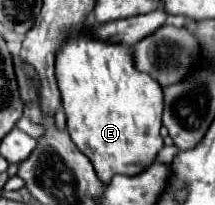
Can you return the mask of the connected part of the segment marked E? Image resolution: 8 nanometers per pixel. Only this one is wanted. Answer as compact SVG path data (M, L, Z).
M83 26L79 32L71 32L67 34L67 38L63 40L59 52L57 52L57 66L55 66L55 74L57 74L57 82L59 82L59 90L61 90L61 100L63 100L63 108L67 114L67 130L71 140L75 142L75 146L91 160L97 176L101 182L107 182L107 178L111 178L111 174L139 174L139 170L143 170L145 166L149 166L155 160L155 154L161 150L163 140L161 140L161 112L163 112L163 90L161 84L147 72L141 72L135 68L135 56L133 56L133 46L127 44L119 44L119 42L105 42L99 38L93 38L93 28Z

